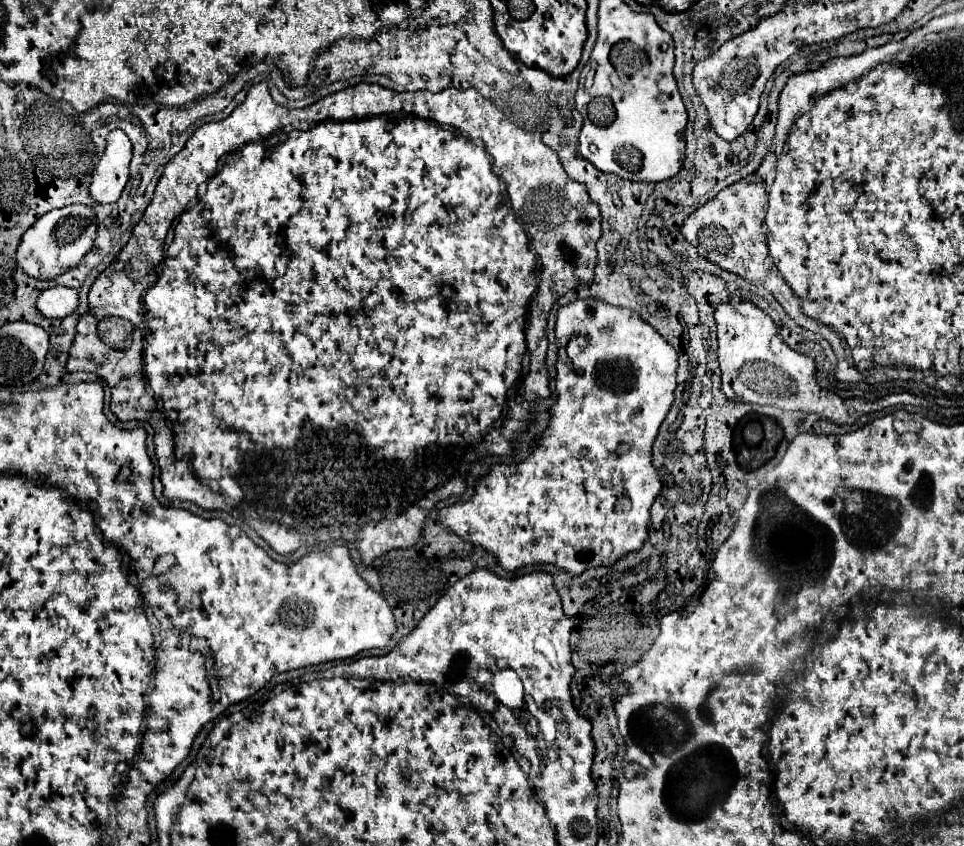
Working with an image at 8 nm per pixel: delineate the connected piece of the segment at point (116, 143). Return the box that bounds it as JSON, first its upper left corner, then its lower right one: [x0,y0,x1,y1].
[88,130,132,204]

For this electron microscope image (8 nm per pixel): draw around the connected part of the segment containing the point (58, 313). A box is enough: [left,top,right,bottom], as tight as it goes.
[36,286,78,318]

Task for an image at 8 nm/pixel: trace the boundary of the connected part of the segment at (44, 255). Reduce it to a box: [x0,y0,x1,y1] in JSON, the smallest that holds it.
[16,204,96,280]

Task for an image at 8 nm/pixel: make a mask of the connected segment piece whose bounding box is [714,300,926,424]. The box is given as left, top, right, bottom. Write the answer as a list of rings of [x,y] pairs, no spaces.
[[[742,300],[738,304],[722,302],[716,306],[714,318],[716,318],[716,328],[718,328],[716,334],[718,334],[718,362],[720,362],[720,370],[722,370],[722,392],[730,400],[750,402],[750,404],[768,404],[768,406],[778,406],[782,410],[804,410],[804,412],[820,414],[836,424],[854,424],[862,415],[880,411],[882,408],[886,409],[888,406],[922,406],[922,404],[926,404],[922,398],[914,398],[908,392],[904,392],[904,394],[891,393],[873,401],[866,401],[860,398],[842,399],[840,396],[820,388],[816,384],[814,358],[792,350],[780,338],[772,318],[752,302],[742,302]]]

